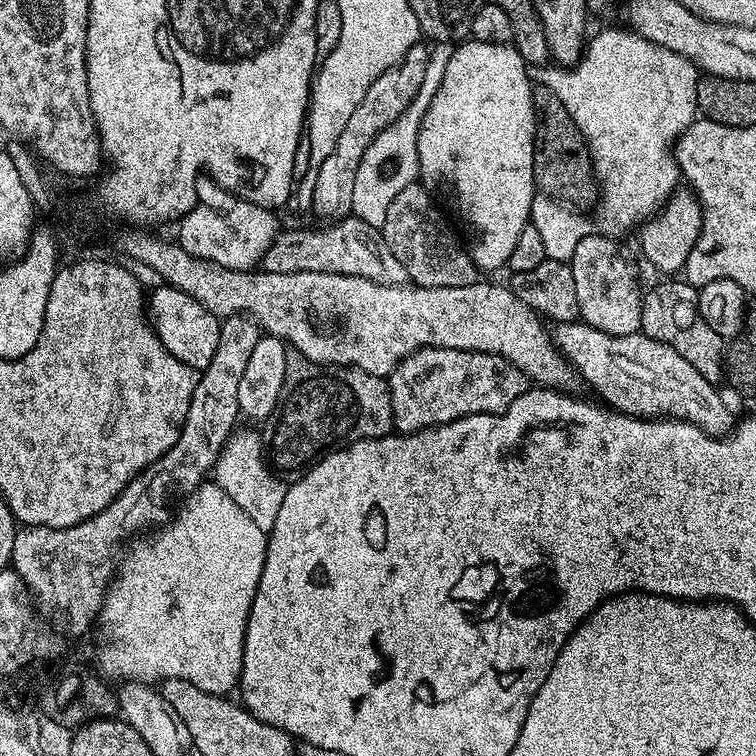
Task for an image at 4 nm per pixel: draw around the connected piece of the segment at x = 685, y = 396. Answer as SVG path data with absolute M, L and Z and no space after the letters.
M583 322L556 324L554 343L558 351L572 363L581 381L587 387L589 384L601 396L599 399L617 412L625 412L627 416L641 418L685 420L696 424L709 436L727 436L734 427L734 417L721 403L717 385L711 380L702 378L702 374L698 374L698 370L694 370L694 366L690 366L690 362L686 362L686 358L682 358L678 350L644 335L641 331L625 336L615 336L606 334L602 330L594 330L594 326Z

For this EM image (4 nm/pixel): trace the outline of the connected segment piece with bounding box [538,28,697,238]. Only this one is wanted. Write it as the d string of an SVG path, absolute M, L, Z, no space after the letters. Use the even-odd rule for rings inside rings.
M608 28L605 32L600 32L596 37L587 41L584 54L577 64L567 68L564 66L548 66L543 69L544 74L538 78L539 83L545 84L550 90L554 90L554 94L558 94L562 106L566 106L566 110L570 110L570 118L574 118L574 122L578 126L578 130L584 135L584 141L588 144L588 151L592 154L592 169L596 171L596 179L598 181L598 200L595 205L596 212L596 228L595 231L601 236L610 236L613 238L621 238L628 231L639 229L649 217L655 216L660 212L661 208L667 203L669 197L677 190L682 180L680 165L676 163L676 157L673 155L676 147L676 141L680 139L680 135L687 130L694 119L694 93L696 90L697 77L680 76L681 57L673 54L670 50L666 50L657 44L651 44L648 40L642 39L640 36L633 34L631 31L615 32L614 29Z

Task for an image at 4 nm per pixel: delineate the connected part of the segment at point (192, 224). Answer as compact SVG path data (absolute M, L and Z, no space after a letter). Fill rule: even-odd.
M206 174L196 179L196 199L197 204L178 221L178 243L182 250L186 250L186 254L194 254L194 258L246 272L255 269L263 261L266 250L270 250L274 238L282 231L280 220L276 217L279 215L273 209L246 202L215 184Z

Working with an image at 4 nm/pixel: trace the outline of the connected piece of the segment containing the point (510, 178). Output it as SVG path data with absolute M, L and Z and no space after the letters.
M471 38L457 43L447 63L442 86L424 112L418 134L419 183L429 190L441 188L452 195L452 204L468 227L466 251L481 273L496 272L508 263L510 253L532 214L532 200L537 196L534 178L536 111L532 101L533 81L528 81L529 65L512 44L491 44Z

